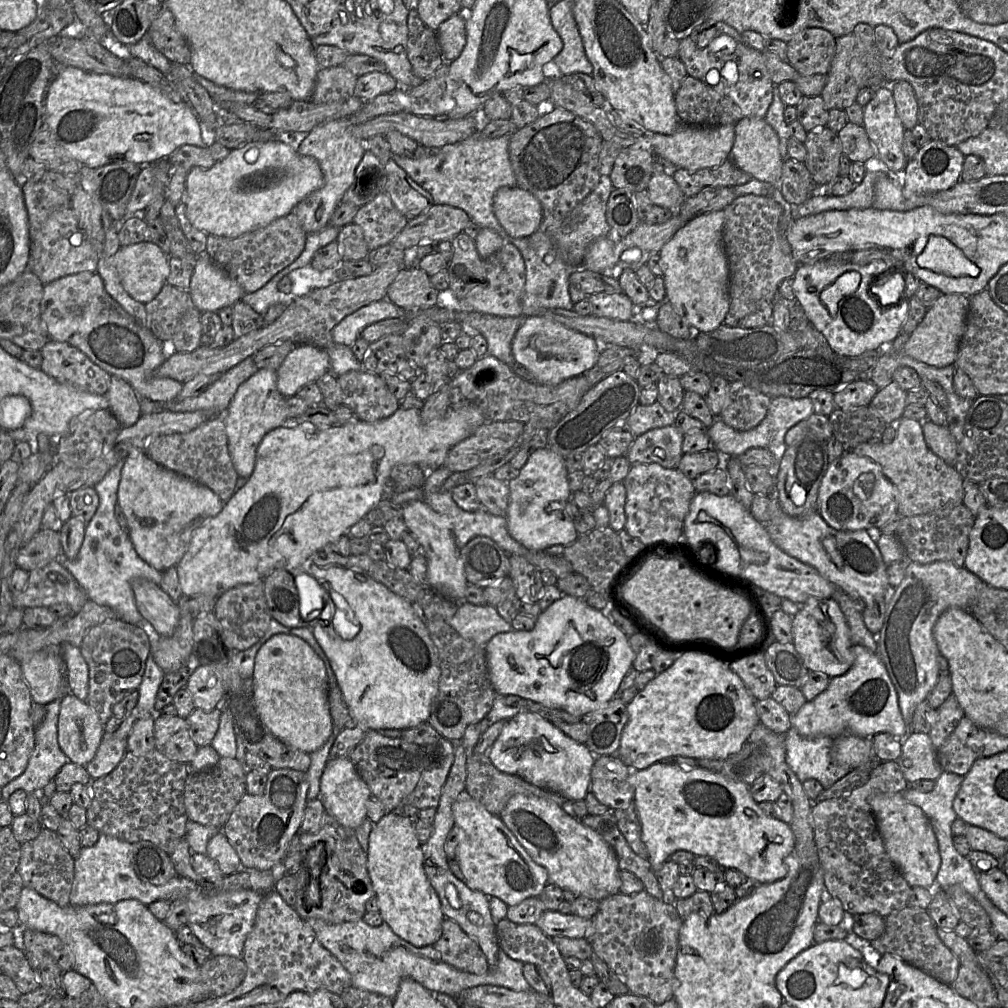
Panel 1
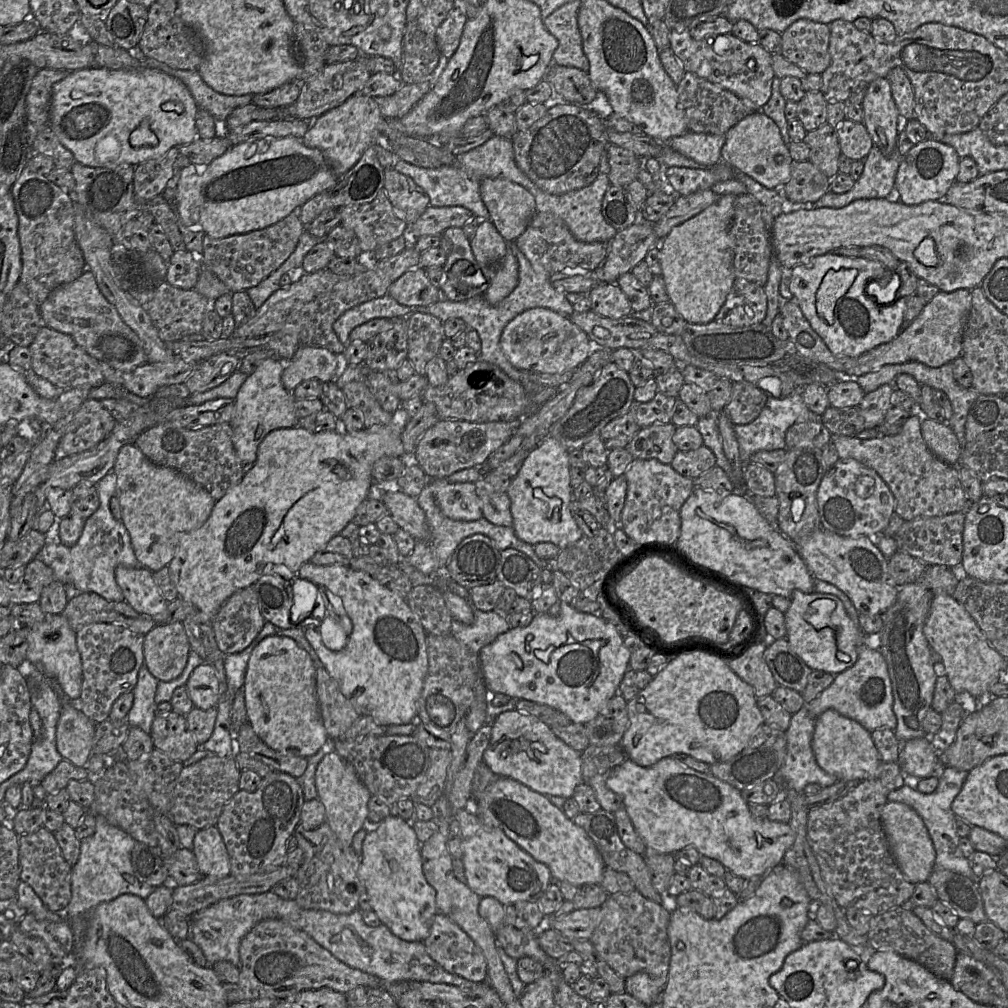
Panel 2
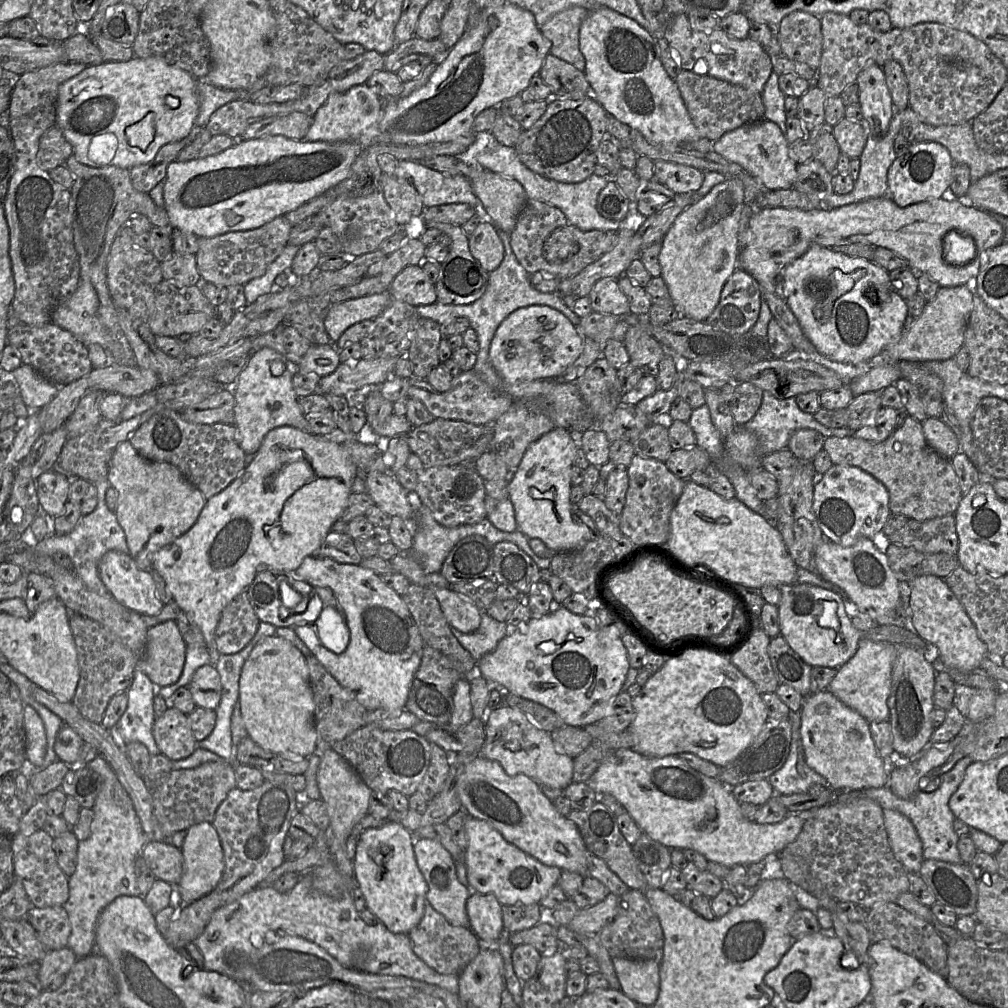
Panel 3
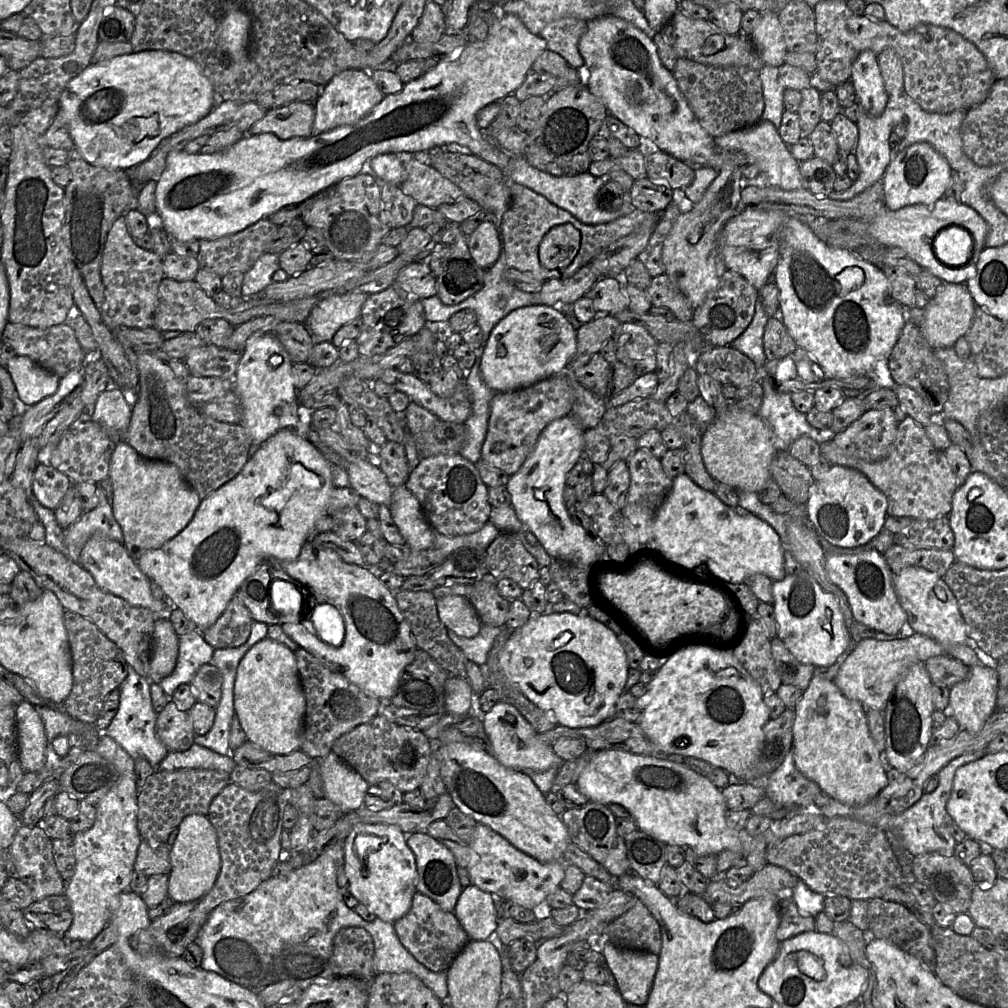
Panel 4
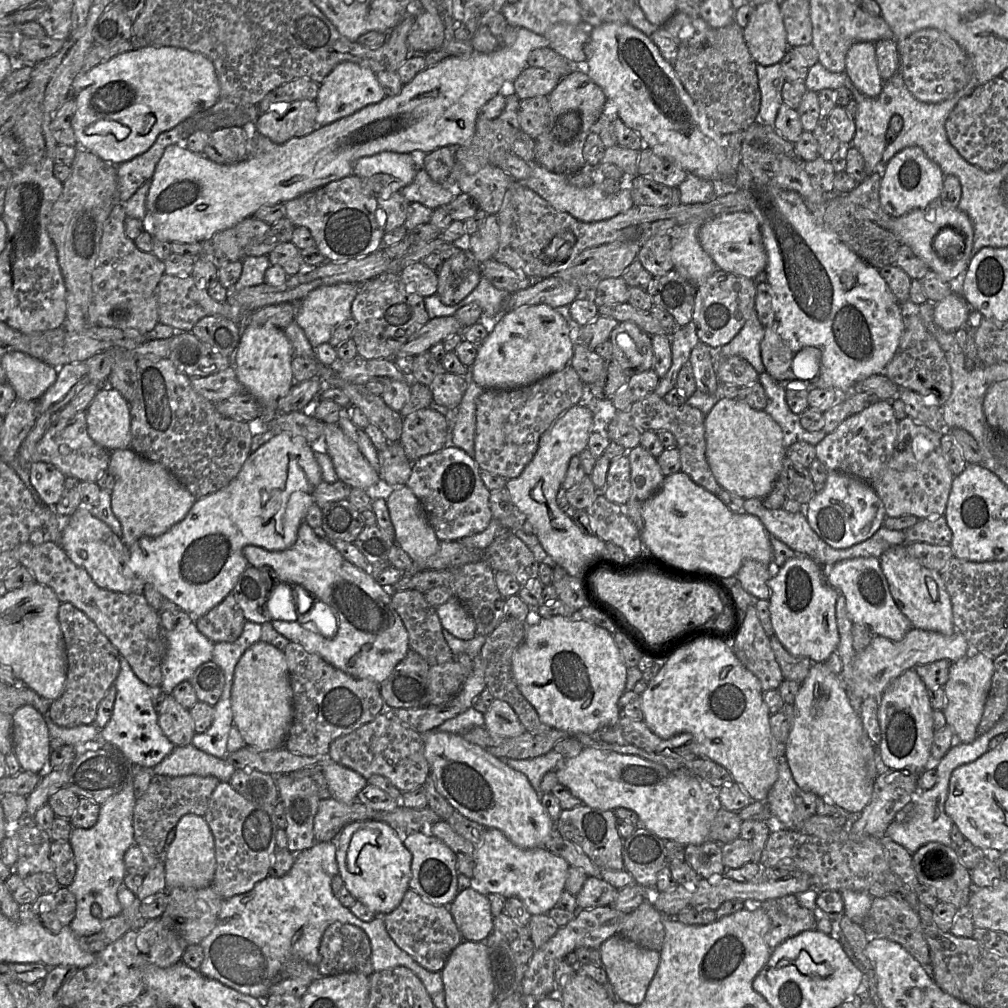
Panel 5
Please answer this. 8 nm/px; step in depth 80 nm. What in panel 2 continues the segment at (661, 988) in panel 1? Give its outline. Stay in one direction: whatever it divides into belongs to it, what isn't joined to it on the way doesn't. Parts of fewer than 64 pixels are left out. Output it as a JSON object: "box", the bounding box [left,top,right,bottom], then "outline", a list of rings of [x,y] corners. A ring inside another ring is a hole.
{"box":[590,892,671,991],"outline":[[[640,892],[609,894],[605,903],[600,907],[600,922],[590,937],[590,942],[604,961],[623,979],[638,972],[647,973],[655,985],[662,991],[667,983],[671,948],[667,935],[670,912],[661,904],[657,904]]]}

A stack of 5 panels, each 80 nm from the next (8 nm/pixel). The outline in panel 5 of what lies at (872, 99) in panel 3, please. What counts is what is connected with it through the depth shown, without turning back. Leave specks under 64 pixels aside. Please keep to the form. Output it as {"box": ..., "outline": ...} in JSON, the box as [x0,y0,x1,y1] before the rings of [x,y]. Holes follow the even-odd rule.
{"box":[845,43,884,98],"outline":[[[874,43],[853,44],[847,52],[845,67],[845,73],[862,94],[871,98],[879,96],[884,81],[878,71]]]}

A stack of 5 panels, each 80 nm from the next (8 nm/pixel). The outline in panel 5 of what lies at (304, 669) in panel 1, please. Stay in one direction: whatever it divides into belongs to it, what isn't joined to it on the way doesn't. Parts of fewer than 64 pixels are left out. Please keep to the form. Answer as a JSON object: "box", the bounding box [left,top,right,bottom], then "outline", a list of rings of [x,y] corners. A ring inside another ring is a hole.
{"box":[231,641,293,751],"outline":[[[258,641],[243,653],[234,671],[231,707],[234,725],[247,745],[265,751],[284,746],[293,720],[293,691],[283,650]]]}

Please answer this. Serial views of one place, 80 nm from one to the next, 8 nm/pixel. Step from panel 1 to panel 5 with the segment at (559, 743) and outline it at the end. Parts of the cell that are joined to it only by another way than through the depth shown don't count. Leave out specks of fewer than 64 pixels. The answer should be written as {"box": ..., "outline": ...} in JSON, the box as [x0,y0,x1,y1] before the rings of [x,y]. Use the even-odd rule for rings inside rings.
{"box":[484,699,526,737],"outline":[[[494,699],[484,713],[486,729],[501,737],[515,737],[526,732],[513,708],[505,701]]]}

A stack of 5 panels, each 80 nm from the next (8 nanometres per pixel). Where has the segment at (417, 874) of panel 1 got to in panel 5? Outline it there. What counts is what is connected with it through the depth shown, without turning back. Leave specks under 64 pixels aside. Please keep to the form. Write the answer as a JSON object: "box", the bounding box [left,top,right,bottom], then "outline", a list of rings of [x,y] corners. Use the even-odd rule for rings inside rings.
{"box":[332,819,412,917],"outline":[[[369,819],[346,824],[332,842],[336,845],[339,874],[356,901],[360,901],[376,916],[381,917],[397,908],[409,889],[411,879],[412,855],[403,844],[403,835],[386,823]]]}

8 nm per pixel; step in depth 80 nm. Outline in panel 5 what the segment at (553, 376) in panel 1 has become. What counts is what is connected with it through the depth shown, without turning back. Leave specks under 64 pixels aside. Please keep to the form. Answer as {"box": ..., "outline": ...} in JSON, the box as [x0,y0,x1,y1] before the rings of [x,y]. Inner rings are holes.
{"box":[471,304,572,390],"outline":[[[546,304],[522,306],[505,312],[490,327],[488,337],[478,347],[471,375],[484,390],[527,387],[570,365],[572,356],[570,327],[563,316]]]}

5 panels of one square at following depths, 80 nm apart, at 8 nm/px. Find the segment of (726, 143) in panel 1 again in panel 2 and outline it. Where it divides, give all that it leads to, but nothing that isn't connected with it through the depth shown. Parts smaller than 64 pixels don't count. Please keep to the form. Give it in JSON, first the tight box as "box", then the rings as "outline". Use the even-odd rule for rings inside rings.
{"box":[667,130,725,166],"outline":[[[690,130],[667,141],[671,149],[704,166],[715,166],[721,161],[724,143],[725,135],[696,133]]]}

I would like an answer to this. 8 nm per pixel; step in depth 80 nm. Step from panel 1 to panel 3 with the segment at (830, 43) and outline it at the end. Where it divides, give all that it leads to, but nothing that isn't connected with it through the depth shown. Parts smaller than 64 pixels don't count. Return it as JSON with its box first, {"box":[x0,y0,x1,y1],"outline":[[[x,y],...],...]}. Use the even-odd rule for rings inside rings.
{"box":[776,11,823,71],"outline":[[[794,11],[781,20],[776,38],[781,55],[818,71],[823,45],[820,17]]]}

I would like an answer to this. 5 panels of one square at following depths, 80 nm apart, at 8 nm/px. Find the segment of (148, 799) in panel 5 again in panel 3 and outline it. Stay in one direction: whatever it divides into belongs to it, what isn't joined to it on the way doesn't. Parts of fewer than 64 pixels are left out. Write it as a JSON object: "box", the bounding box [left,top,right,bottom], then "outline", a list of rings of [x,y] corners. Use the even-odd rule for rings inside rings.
{"box":[150,762,236,838],"outline":[[[206,762],[192,769],[172,770],[157,789],[150,789],[154,814],[165,836],[171,838],[180,830],[187,830],[202,822],[212,823],[219,805],[236,787],[235,764]]]}

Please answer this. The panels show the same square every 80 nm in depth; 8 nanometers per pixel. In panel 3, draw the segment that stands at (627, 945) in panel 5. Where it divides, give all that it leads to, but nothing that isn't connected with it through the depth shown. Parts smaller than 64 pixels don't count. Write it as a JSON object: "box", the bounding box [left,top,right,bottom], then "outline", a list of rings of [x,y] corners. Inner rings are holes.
{"box":[612,958,659,1007],"outline":[[[612,958],[620,990],[637,1004],[652,1007],[659,995],[659,964],[653,960]]]}

